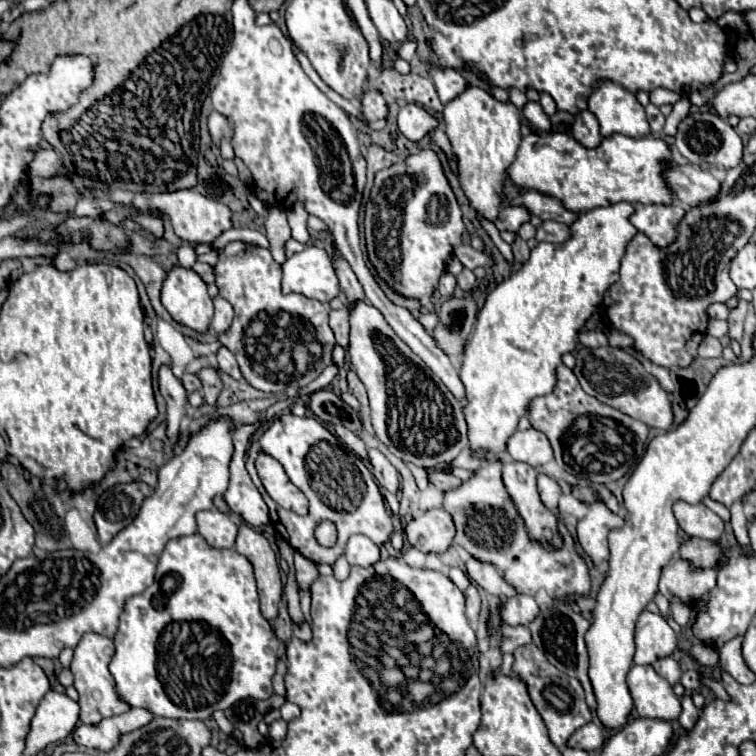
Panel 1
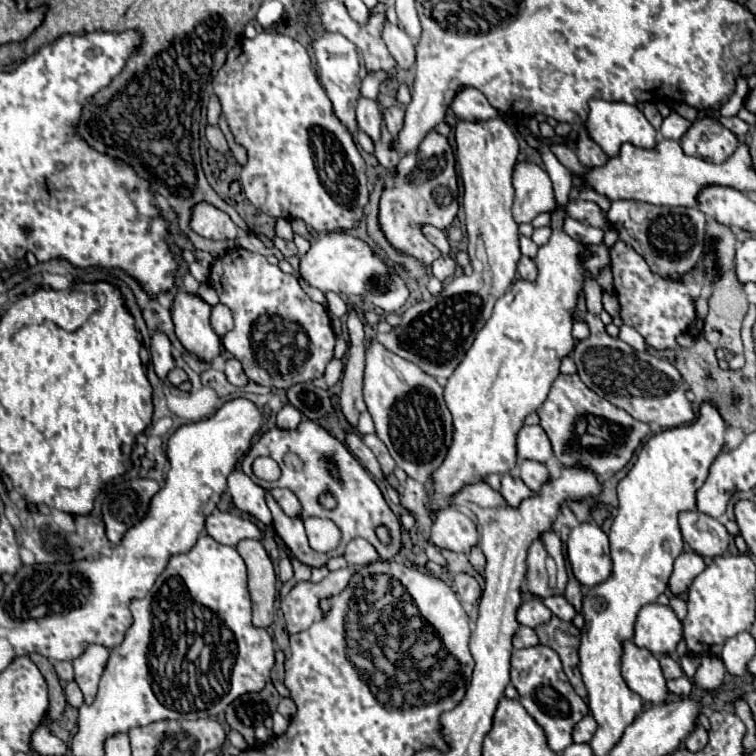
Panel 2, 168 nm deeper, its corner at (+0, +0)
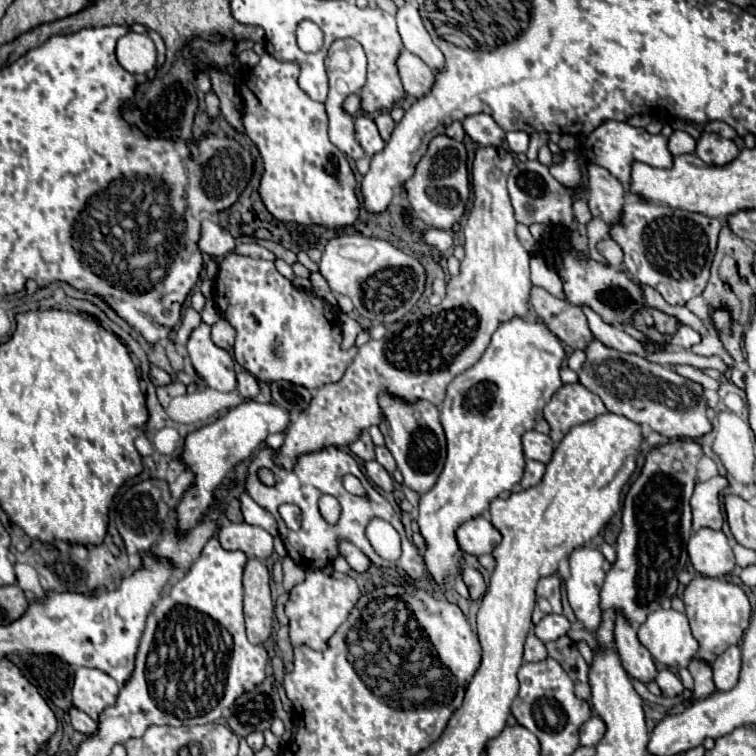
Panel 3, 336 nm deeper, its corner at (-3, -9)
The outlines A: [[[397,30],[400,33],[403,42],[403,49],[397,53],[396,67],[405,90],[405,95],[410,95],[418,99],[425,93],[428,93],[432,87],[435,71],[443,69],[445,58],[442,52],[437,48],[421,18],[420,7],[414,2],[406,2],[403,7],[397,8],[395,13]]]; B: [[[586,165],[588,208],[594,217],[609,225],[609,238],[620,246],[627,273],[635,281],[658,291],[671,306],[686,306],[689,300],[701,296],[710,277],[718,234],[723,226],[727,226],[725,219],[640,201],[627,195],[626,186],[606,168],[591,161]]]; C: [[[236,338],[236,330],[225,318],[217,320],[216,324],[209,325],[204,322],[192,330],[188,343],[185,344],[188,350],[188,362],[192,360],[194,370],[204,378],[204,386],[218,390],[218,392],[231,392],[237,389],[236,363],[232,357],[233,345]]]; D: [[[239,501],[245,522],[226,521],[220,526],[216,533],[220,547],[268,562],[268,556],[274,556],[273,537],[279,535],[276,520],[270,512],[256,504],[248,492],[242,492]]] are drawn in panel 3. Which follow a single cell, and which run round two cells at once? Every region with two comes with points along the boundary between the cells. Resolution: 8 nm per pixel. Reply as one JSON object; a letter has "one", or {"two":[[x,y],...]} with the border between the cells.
{"A":{"two":[[404,48],[415,53],[434,71]]},"B":{"two":[[627,195],[623,199],[619,218],[609,225]]},"C":{"two":[[211,325],[211,339],[220,347],[231,352]]},"D":{"two":[[245,522],[263,527],[273,536]]}}

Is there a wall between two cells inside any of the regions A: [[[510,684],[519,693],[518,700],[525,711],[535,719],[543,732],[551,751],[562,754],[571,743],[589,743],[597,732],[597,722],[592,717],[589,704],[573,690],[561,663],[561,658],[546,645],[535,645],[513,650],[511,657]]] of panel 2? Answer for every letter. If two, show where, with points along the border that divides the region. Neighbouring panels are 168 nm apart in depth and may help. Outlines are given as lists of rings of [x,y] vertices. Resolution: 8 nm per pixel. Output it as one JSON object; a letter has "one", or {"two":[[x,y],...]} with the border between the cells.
{"A":{"two":[[589,714],[583,717],[572,729],[571,737],[574,741]]}}

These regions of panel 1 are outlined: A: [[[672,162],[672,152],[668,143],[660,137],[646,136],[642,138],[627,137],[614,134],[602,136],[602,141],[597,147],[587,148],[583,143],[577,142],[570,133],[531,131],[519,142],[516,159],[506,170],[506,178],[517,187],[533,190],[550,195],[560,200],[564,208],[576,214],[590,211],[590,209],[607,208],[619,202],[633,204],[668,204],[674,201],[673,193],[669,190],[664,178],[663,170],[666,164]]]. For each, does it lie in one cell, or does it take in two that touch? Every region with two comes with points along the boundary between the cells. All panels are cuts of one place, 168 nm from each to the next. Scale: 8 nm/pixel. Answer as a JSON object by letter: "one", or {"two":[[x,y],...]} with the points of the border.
{"A":"one"}

